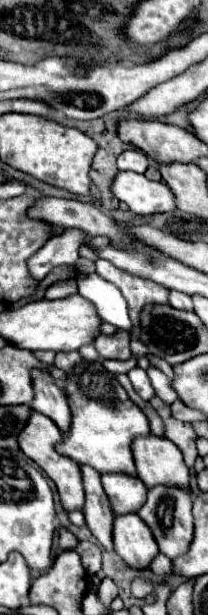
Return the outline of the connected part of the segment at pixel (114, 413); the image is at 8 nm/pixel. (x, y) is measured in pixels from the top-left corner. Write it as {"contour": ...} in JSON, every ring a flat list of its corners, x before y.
{"contour":[[82,363,68,371,66,379,68,403,72,409,70,431,62,437,56,451,80,465,90,465,98,473,124,473,136,477,132,443,138,437,150,435,146,415,128,399,124,387,100,363]]}

